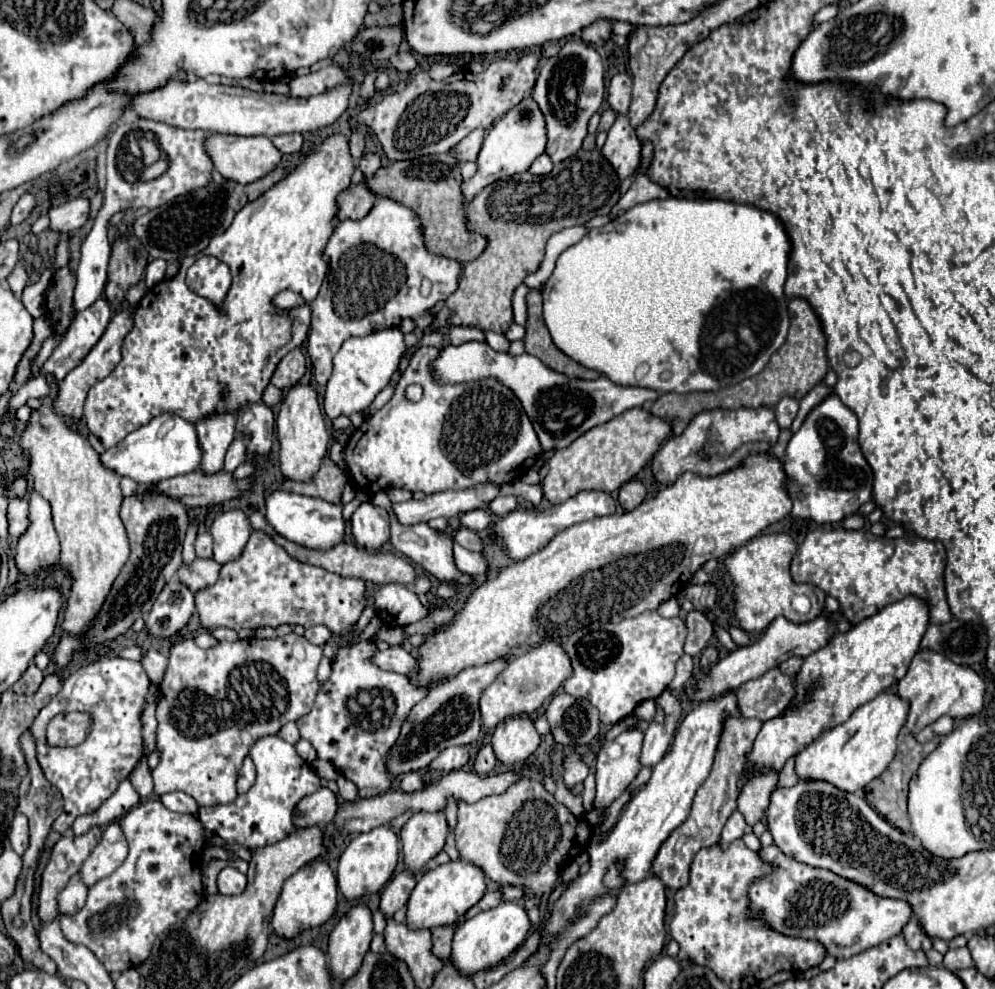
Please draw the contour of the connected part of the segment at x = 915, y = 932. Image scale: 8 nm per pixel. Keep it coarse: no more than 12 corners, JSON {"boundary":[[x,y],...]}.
{"boundary":[[911,918],[903,938],[911,950],[931,950],[931,938]]}

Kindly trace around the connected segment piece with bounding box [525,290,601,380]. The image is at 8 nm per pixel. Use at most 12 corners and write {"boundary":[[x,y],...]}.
{"boundary":[[539,290],[527,294],[525,352],[571,378],[595,380],[551,342]]}

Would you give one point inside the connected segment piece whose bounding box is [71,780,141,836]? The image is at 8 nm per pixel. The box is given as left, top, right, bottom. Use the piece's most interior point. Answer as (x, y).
(125, 797)

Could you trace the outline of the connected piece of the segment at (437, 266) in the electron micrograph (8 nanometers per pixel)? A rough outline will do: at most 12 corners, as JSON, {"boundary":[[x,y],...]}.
{"boundary":[[383,196],[335,226],[307,354],[321,386],[347,338],[457,290],[417,214]]}

